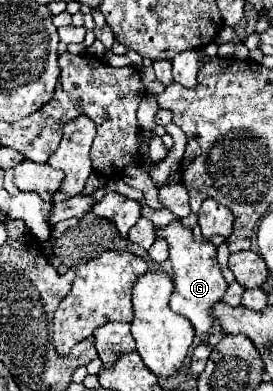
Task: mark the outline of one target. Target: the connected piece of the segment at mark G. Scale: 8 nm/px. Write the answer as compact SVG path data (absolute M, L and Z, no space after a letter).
M172 220L166 228L156 228L156 236L166 238L168 246L170 246L170 262L172 262L172 280L174 280L174 292L170 298L170 308L174 312L180 312L182 316L186 316L194 330L196 336L206 336L212 330L214 324L214 316L212 316L212 308L222 302L224 292L228 288L218 260L216 260L216 248L212 242L196 242L192 238L192 230L184 228L180 224L180 220Z

